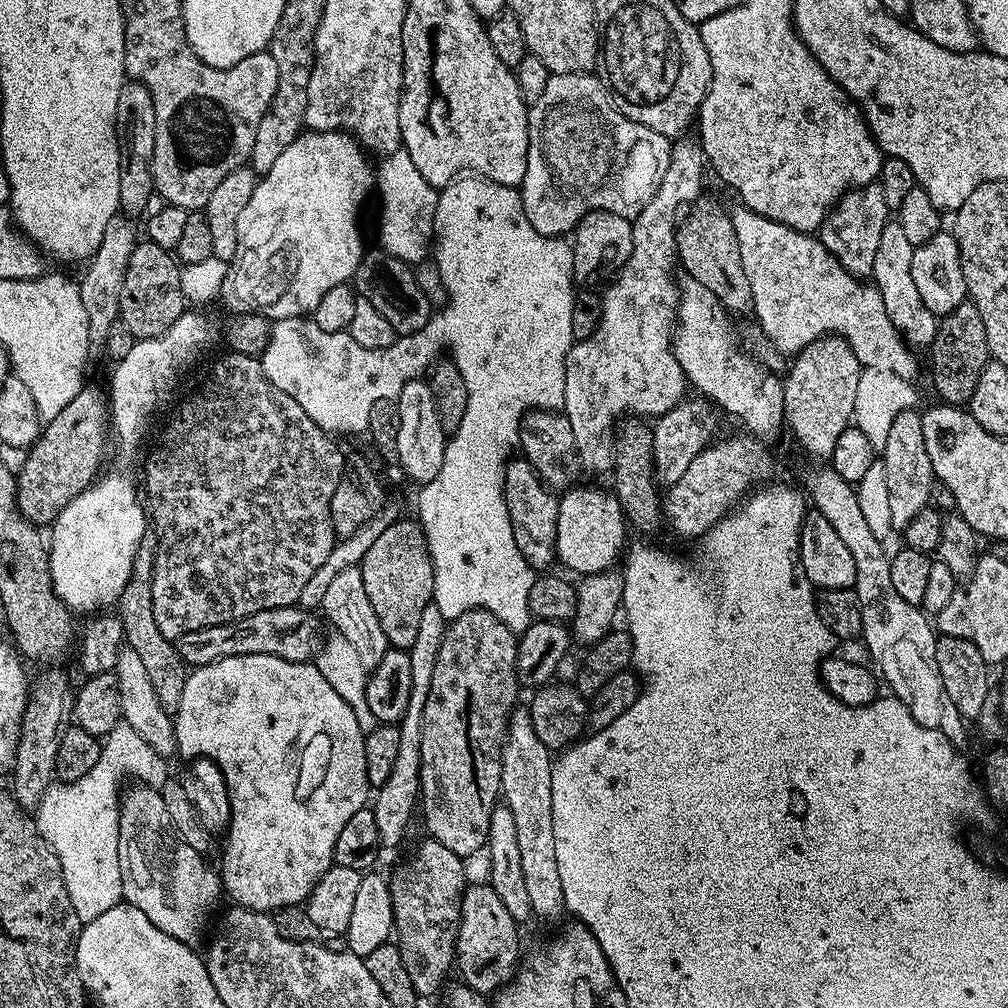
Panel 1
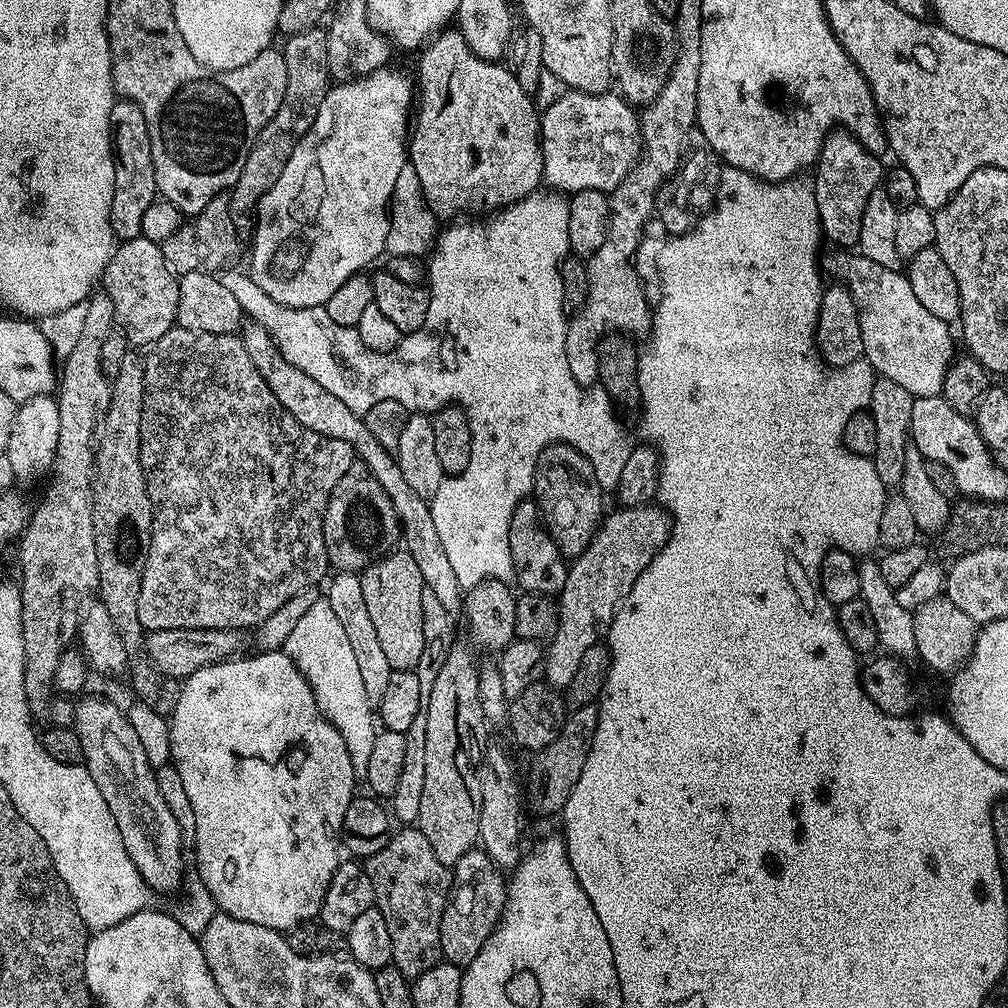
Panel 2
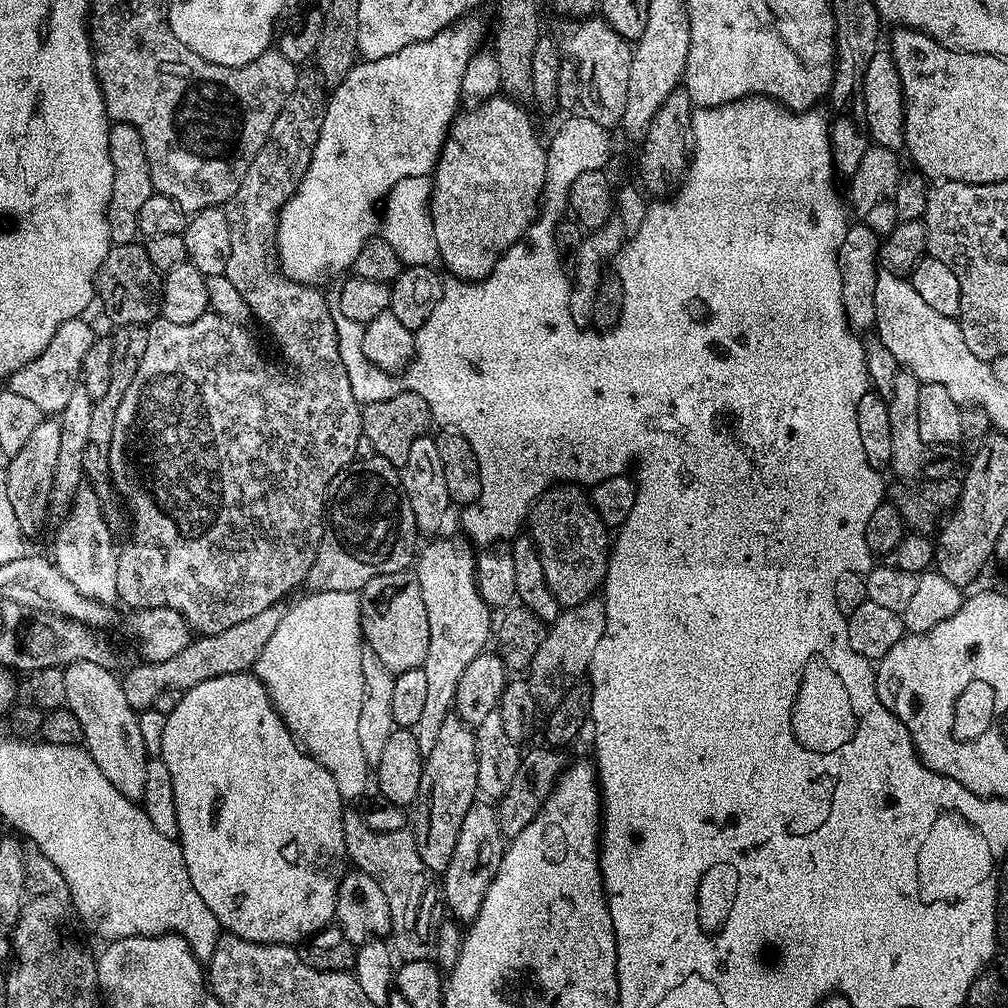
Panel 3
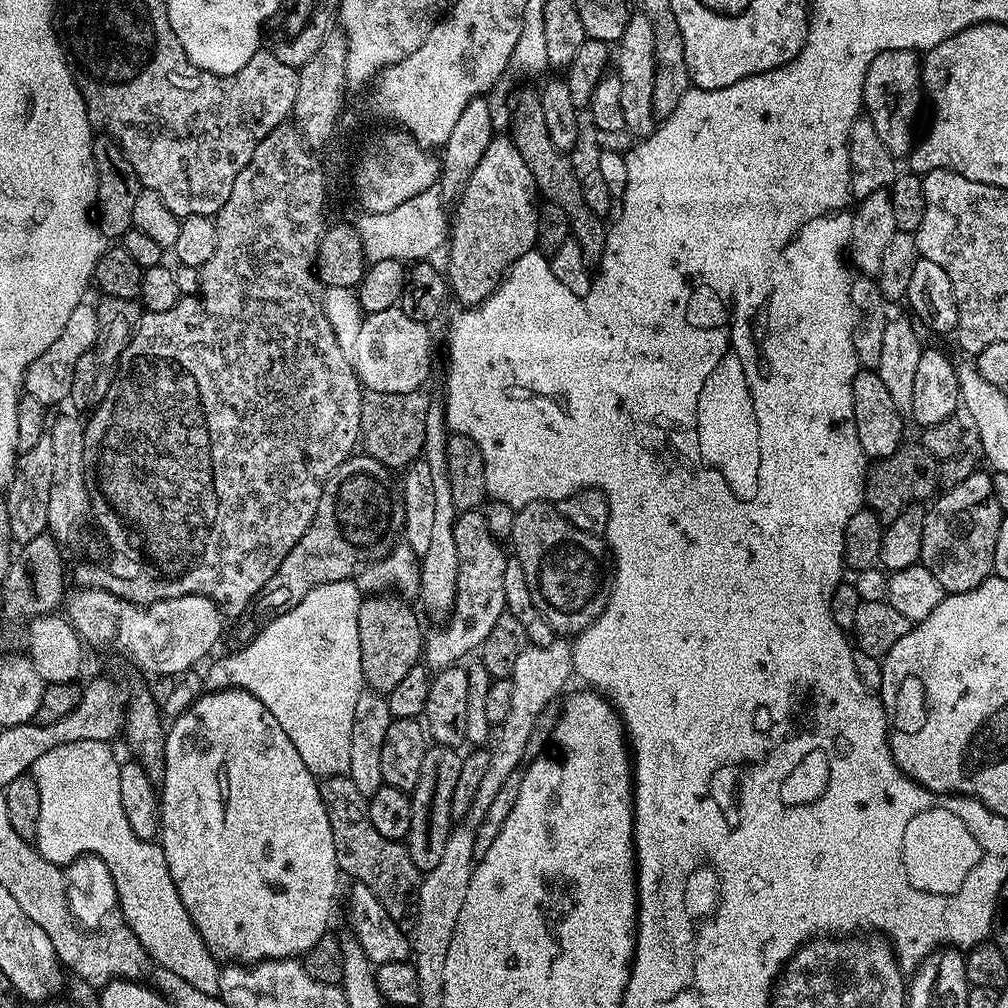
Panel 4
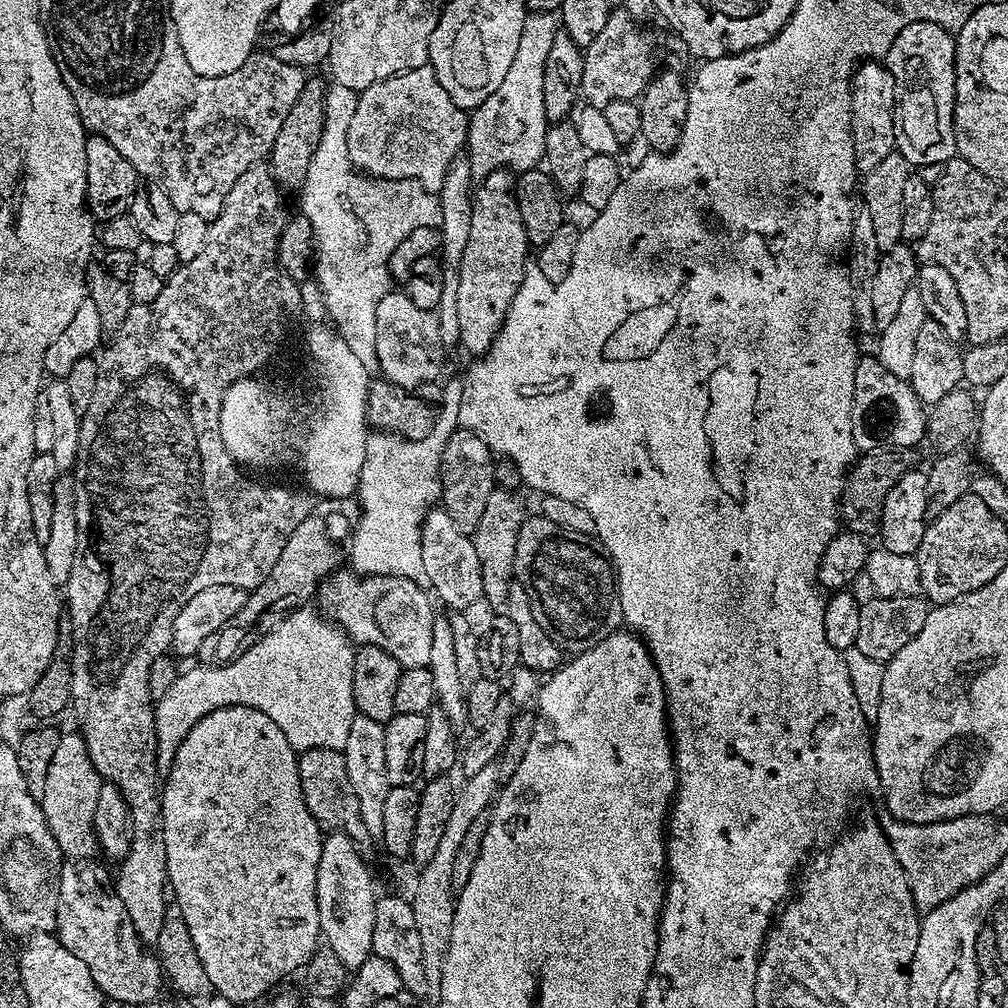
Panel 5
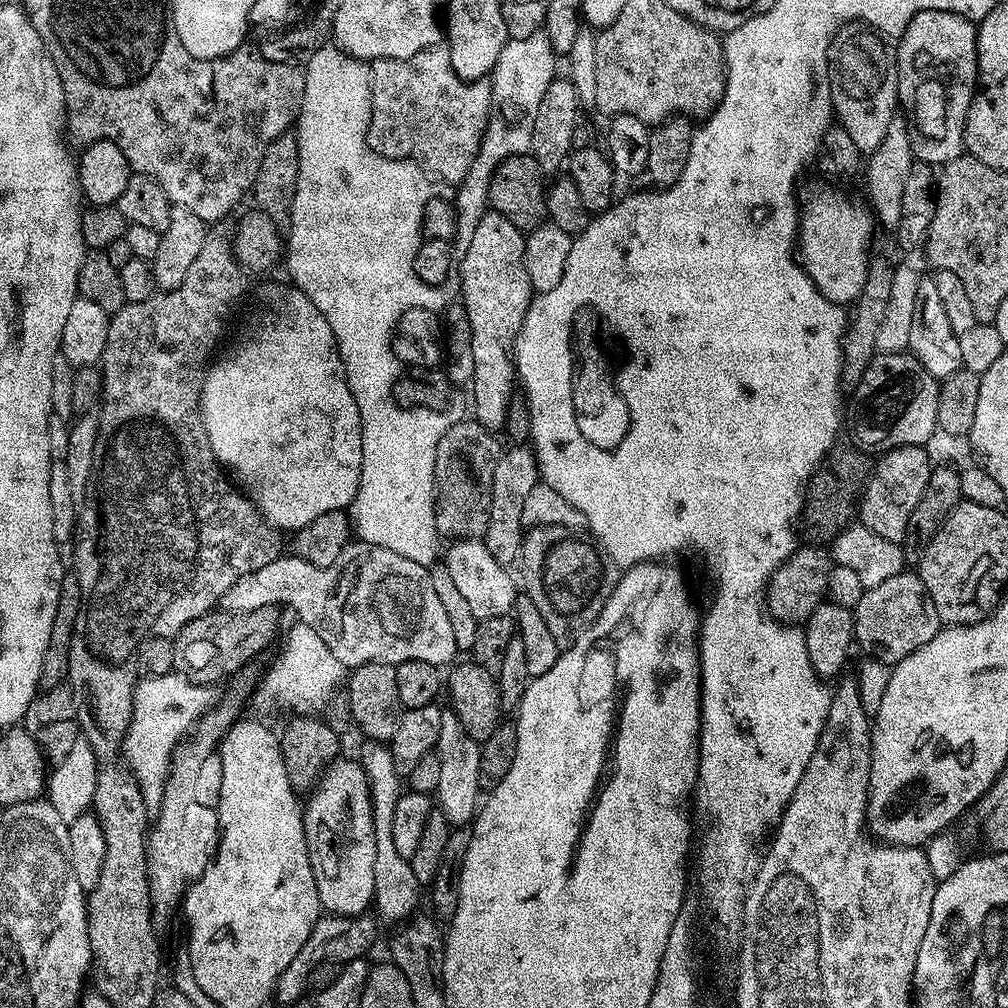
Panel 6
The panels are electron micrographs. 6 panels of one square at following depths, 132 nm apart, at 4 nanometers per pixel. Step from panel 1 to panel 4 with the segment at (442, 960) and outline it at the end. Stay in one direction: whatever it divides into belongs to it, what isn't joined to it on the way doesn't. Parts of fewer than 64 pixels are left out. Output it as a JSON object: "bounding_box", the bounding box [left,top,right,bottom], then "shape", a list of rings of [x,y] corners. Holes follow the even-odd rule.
{"bounding_box":[319,776,422,922],"shape":[[[326,776],[319,781],[322,802],[330,818],[330,834],[334,834],[334,850],[341,873],[357,884],[364,884],[386,906],[386,910],[398,922],[411,917],[416,903],[416,893],[420,891],[422,874],[410,859],[407,847],[399,840],[382,838],[374,830],[368,813],[368,797],[354,786],[352,779],[343,776]]]}

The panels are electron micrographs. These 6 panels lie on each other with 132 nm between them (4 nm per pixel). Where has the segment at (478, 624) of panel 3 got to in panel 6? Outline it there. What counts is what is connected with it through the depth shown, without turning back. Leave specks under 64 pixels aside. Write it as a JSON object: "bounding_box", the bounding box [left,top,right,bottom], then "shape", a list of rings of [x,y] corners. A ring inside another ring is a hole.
{"bounding_box":[482,447,537,566],"shape":[[[505,447],[494,466],[494,482],[490,494],[490,522],[486,534],[482,538],[486,550],[490,550],[490,554],[494,554],[494,558],[499,564],[512,566],[517,563],[520,544],[524,540],[522,502],[526,502],[530,490],[534,490],[537,483],[536,453],[532,451],[531,447]]]}

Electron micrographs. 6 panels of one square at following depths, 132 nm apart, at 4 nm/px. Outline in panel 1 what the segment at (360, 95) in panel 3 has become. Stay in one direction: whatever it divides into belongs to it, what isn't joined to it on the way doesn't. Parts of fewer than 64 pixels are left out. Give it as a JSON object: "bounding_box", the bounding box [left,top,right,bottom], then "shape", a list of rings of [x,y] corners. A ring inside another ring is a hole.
{"bounding_box":[219,131,376,322],"shape":[[[301,131],[274,166],[257,179],[254,194],[238,214],[238,250],[227,265],[219,299],[236,314],[265,316],[269,322],[291,316],[307,317],[322,302],[326,290],[349,283],[355,277],[366,245],[360,237],[360,207],[376,183],[369,153],[346,132]]]}

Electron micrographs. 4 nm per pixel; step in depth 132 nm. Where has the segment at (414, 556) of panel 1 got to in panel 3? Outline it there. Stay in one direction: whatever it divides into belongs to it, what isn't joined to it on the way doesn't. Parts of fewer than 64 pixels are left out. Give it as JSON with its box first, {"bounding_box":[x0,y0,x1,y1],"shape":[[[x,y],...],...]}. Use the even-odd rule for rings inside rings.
{"bounding_box":[358,570,430,674],"shape":[[[412,570],[382,573],[381,576],[371,578],[370,582],[366,582],[363,589],[358,592],[360,598],[360,630],[362,639],[370,650],[374,650],[374,654],[378,654],[378,659],[382,661],[382,666],[386,666],[386,670],[390,670],[393,674],[397,672],[405,672],[406,670],[414,670],[415,668],[423,668],[426,662],[426,650],[430,650],[430,622],[426,619],[426,605],[422,602],[422,590],[416,581],[416,573]]]}

